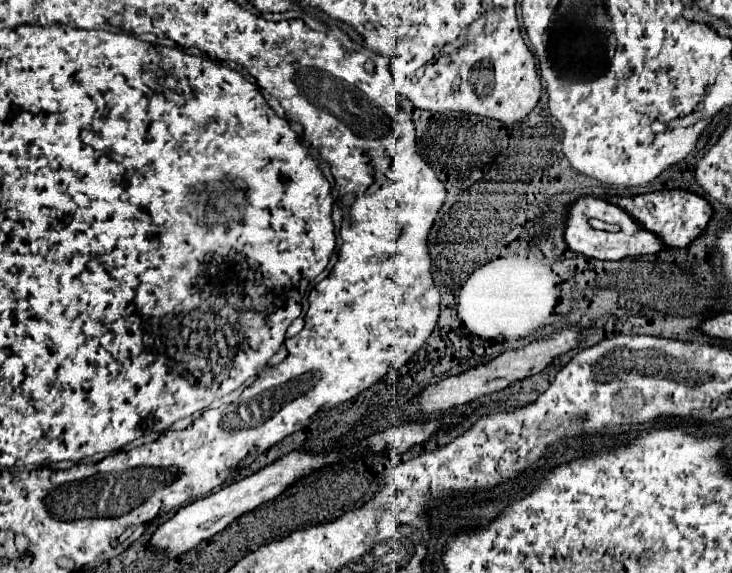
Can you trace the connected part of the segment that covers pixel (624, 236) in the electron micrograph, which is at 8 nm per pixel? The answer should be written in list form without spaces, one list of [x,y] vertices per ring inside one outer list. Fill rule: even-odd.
[[[591,196],[581,198],[571,206],[571,212],[569,212],[569,218],[567,218],[565,240],[567,240],[571,250],[585,254],[589,258],[597,258],[597,260],[621,260],[621,258],[627,258],[627,256],[645,256],[645,254],[657,254],[657,252],[665,250],[665,244],[653,232],[641,228],[623,208],[619,208],[611,202],[599,200],[599,198],[591,198]],[[589,218],[599,218],[599,220],[605,220],[605,222],[611,222],[611,224],[619,224],[623,230],[621,232],[595,230],[589,224]]]

